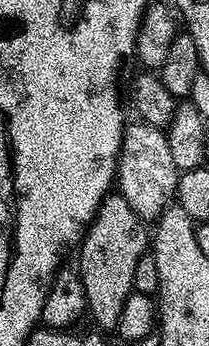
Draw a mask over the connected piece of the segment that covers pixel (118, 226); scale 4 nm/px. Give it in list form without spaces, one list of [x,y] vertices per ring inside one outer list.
[[[109,193],[100,202],[95,217],[78,244],[78,272],[85,286],[86,311],[88,315],[92,314],[97,328],[116,329],[119,325],[122,307],[133,293],[134,268],[138,266],[138,257],[145,255],[150,247],[150,231],[144,227],[147,227],[145,220],[138,218],[134,209],[130,209],[124,195]]]

